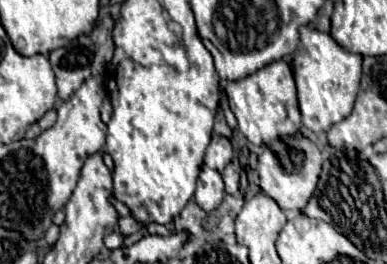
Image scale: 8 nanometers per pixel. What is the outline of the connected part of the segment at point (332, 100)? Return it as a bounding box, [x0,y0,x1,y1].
[291,26,361,132]

